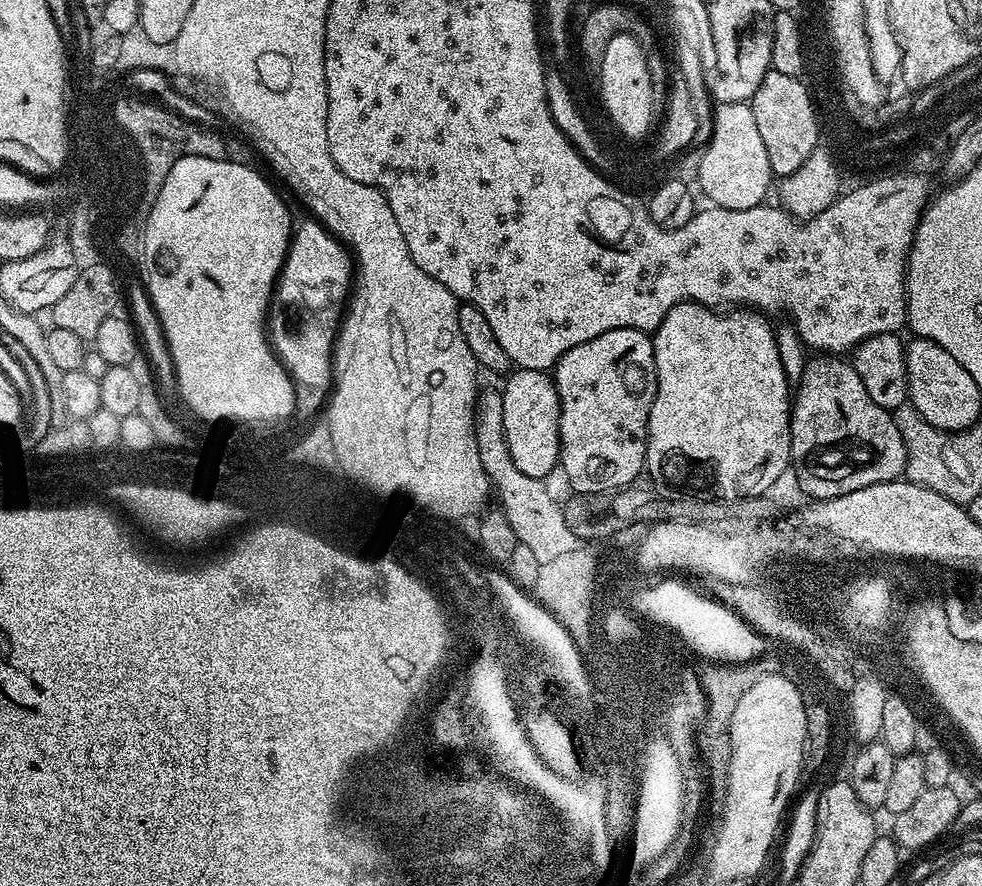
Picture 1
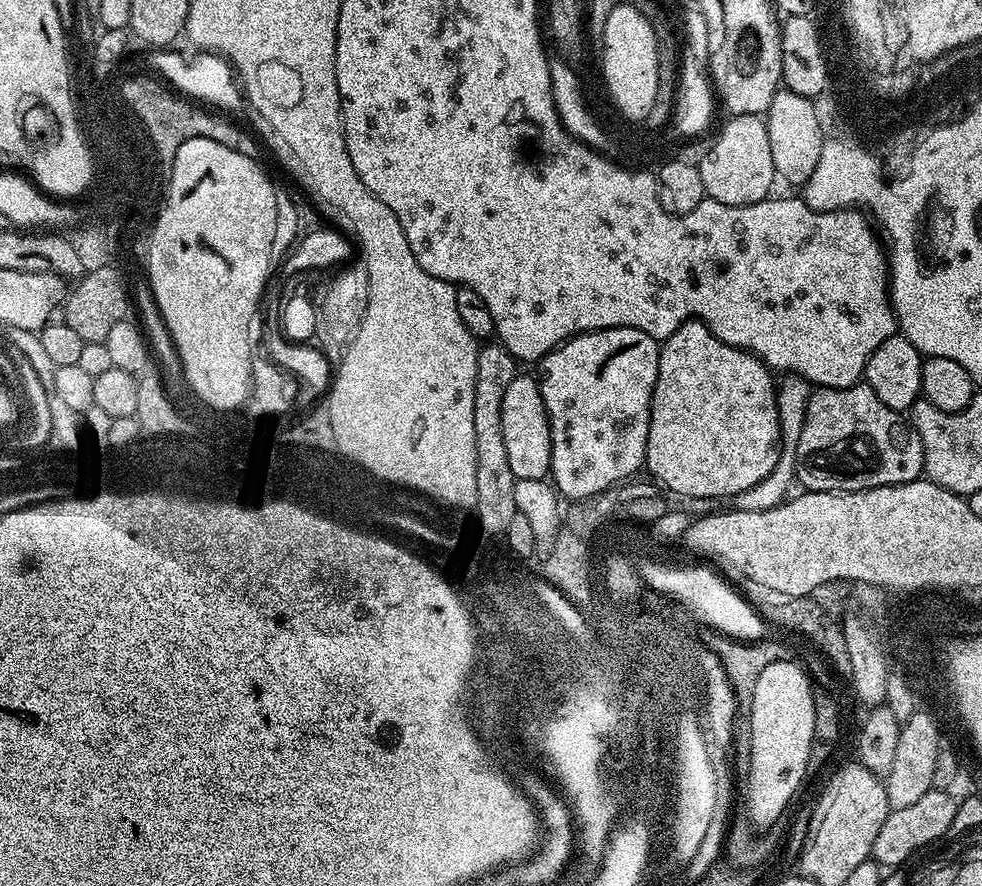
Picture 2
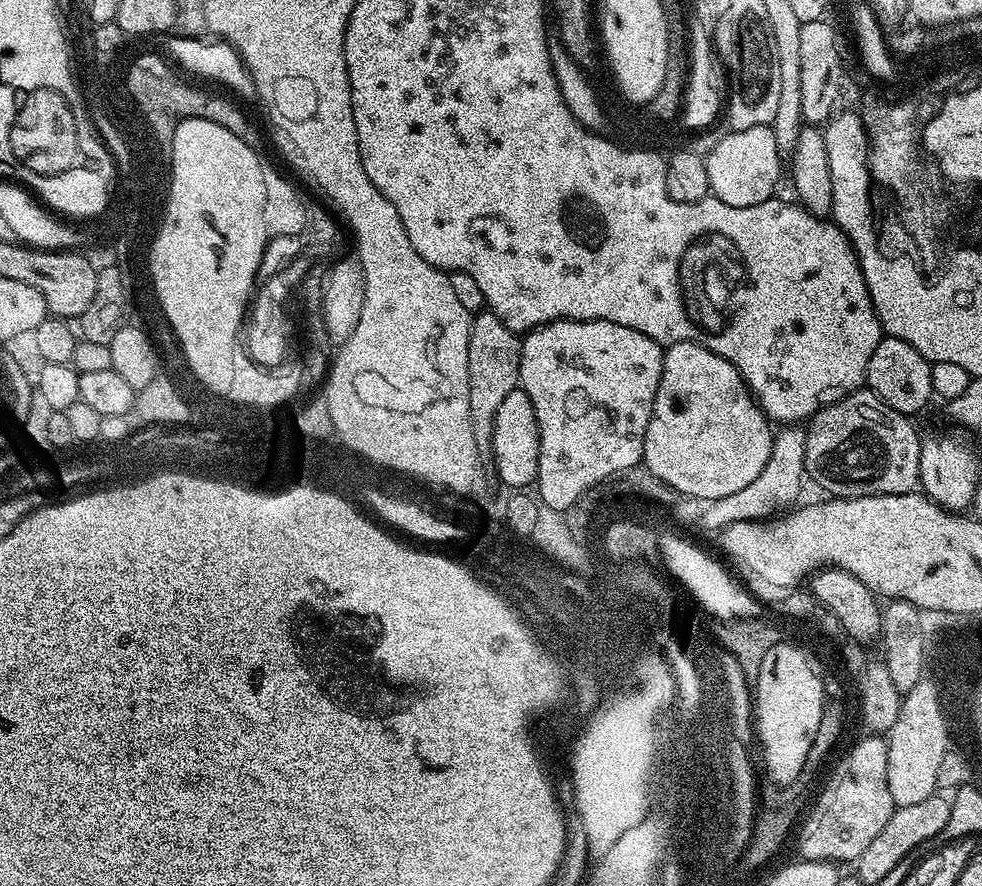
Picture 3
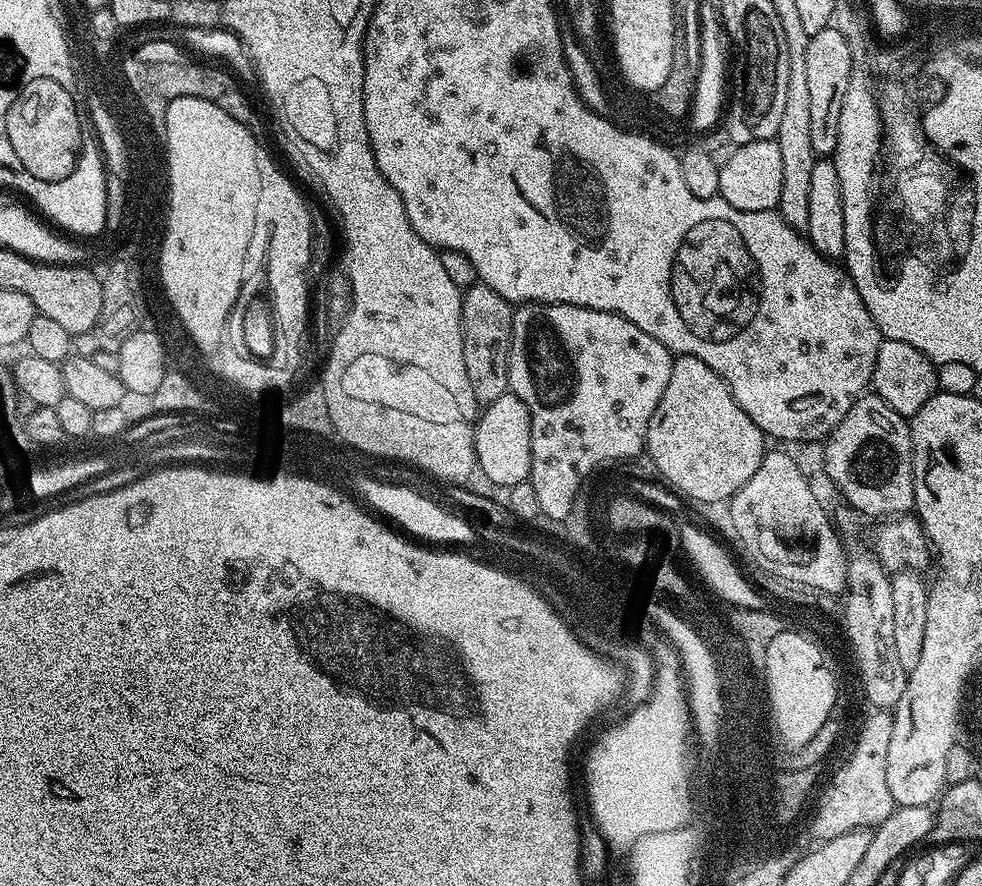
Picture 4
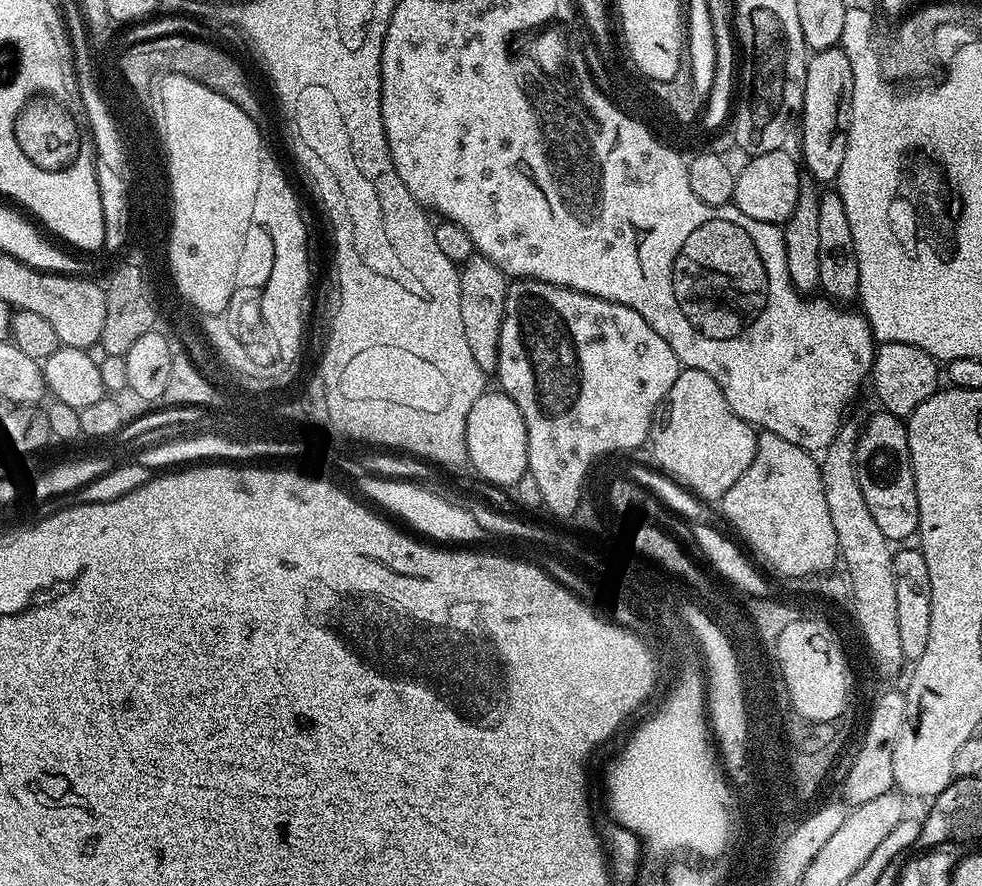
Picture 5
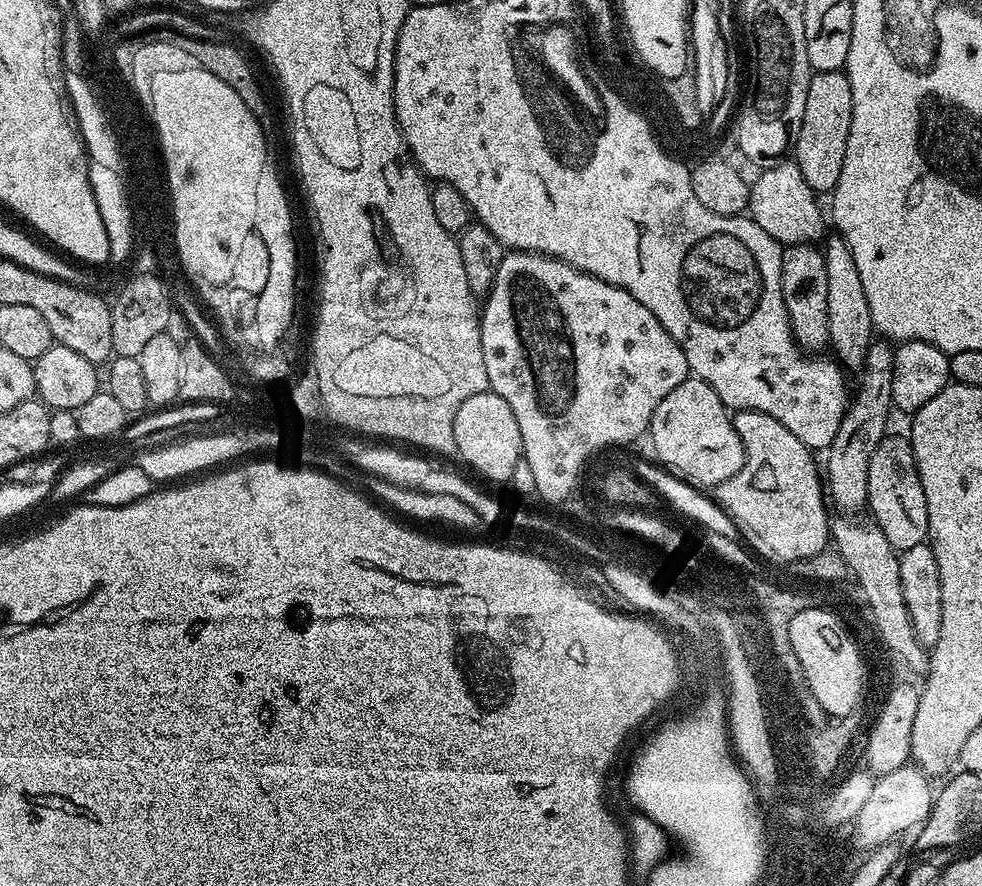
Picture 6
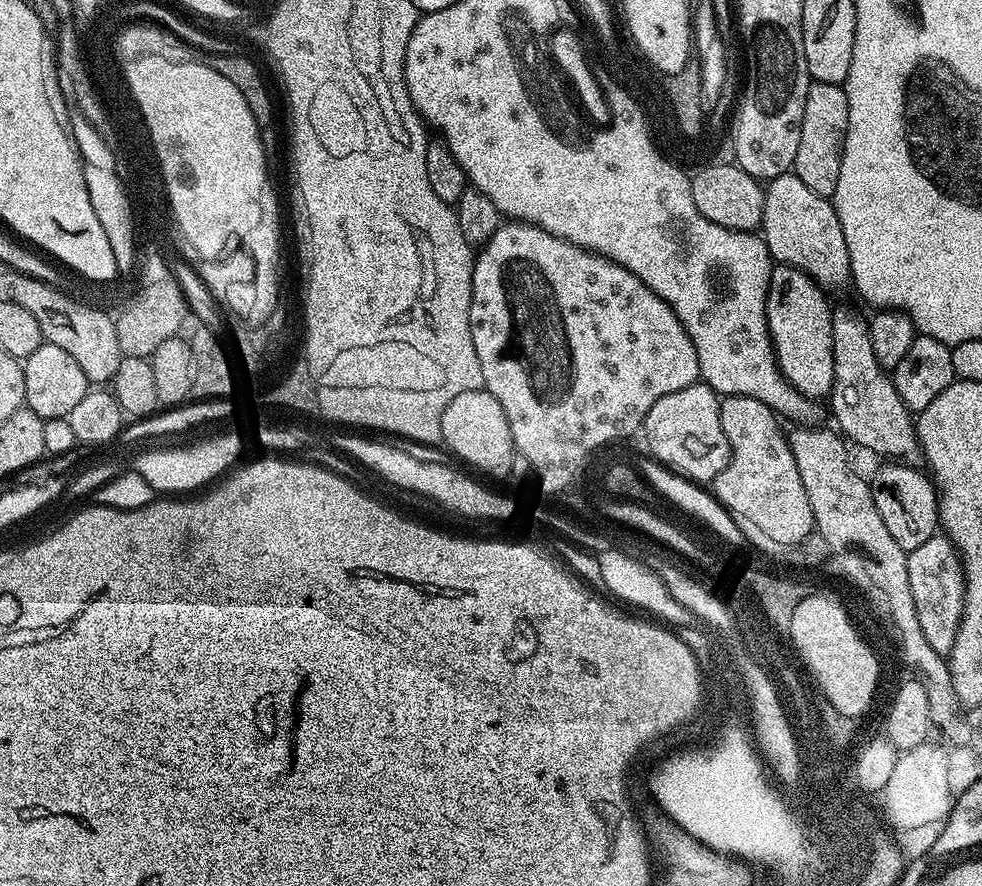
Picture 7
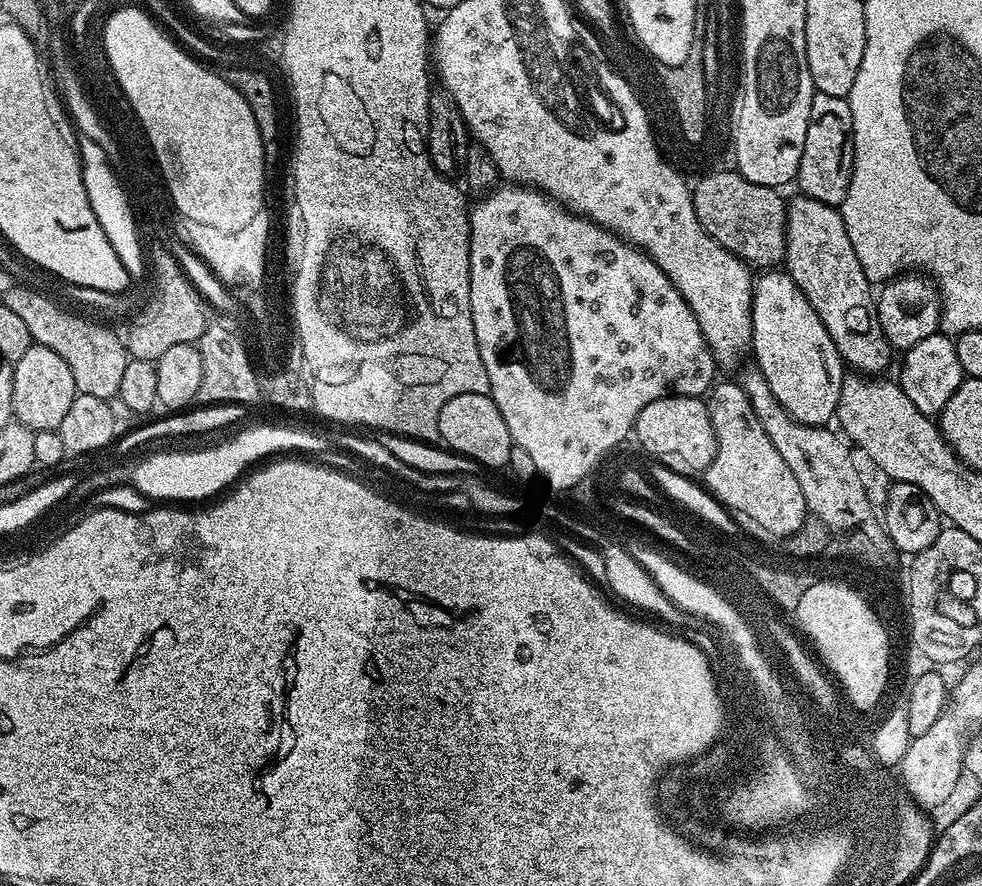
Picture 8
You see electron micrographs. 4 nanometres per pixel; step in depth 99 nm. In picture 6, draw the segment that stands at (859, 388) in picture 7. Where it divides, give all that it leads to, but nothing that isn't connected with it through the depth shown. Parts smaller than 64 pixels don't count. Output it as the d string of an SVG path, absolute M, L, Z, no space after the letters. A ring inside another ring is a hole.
M838 234L830 236L822 244L826 262L828 344L836 351L835 359L845 369L859 370L864 364L866 350L872 345L874 339L870 302L866 302L866 290L862 290L862 278L858 275L858 266L854 266L854 254L850 250L848 241L843 240Z

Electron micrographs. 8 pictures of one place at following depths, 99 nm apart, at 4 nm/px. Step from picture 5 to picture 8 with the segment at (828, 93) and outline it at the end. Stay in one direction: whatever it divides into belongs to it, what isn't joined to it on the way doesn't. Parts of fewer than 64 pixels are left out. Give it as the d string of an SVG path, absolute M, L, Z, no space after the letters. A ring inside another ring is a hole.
M813 91L812 101L810 102L810 122L806 126L806 146L802 146L802 162L798 162L798 170L796 171L796 178L794 181L795 187L803 195L814 198L818 202L822 202L826 206L834 209L839 209L841 202L846 198L846 190L850 186L850 178L852 177L852 167L854 166L854 142L850 139L852 134L852 115L850 114L850 106L847 99L843 96L835 96L834 94L822 94L821 92Z

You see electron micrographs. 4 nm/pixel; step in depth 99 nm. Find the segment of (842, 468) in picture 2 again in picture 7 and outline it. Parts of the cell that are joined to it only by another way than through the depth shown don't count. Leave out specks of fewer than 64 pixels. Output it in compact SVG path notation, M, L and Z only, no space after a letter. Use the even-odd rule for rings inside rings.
M884 462L876 472L876 480L872 484L874 506L878 506L878 514L882 514L882 522L886 522L886 530L894 537L894 542L902 546L905 552L913 552L926 538L937 535L940 518L940 505L936 485L923 471L912 468L908 462Z

